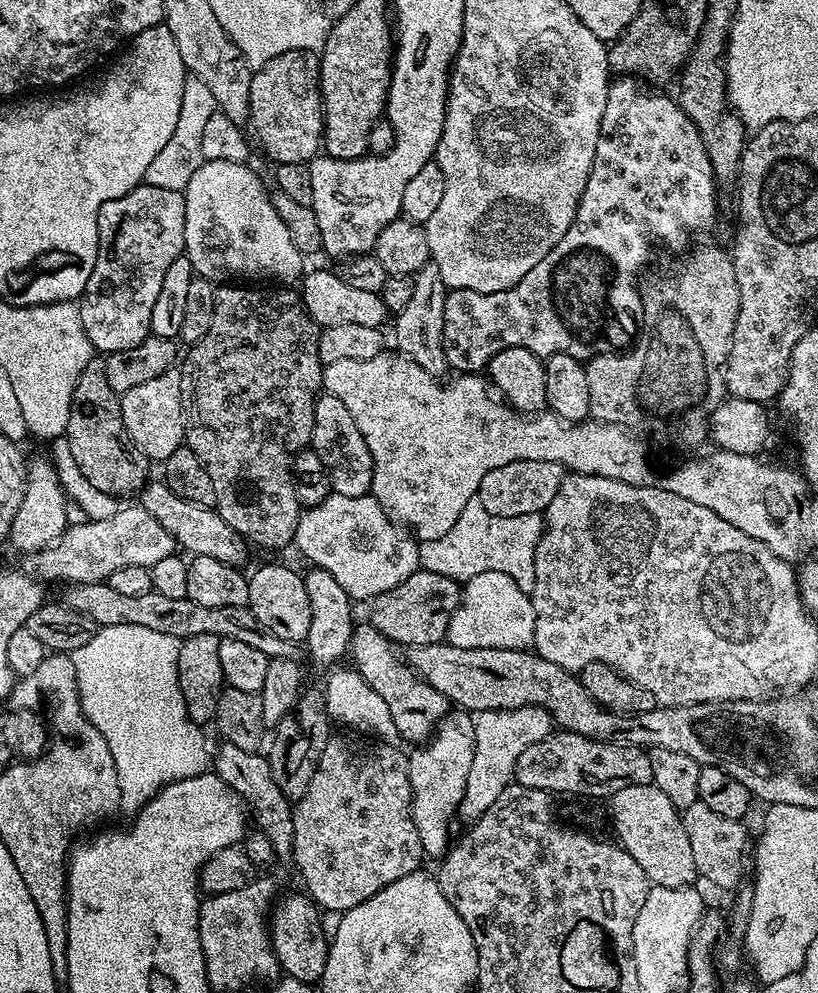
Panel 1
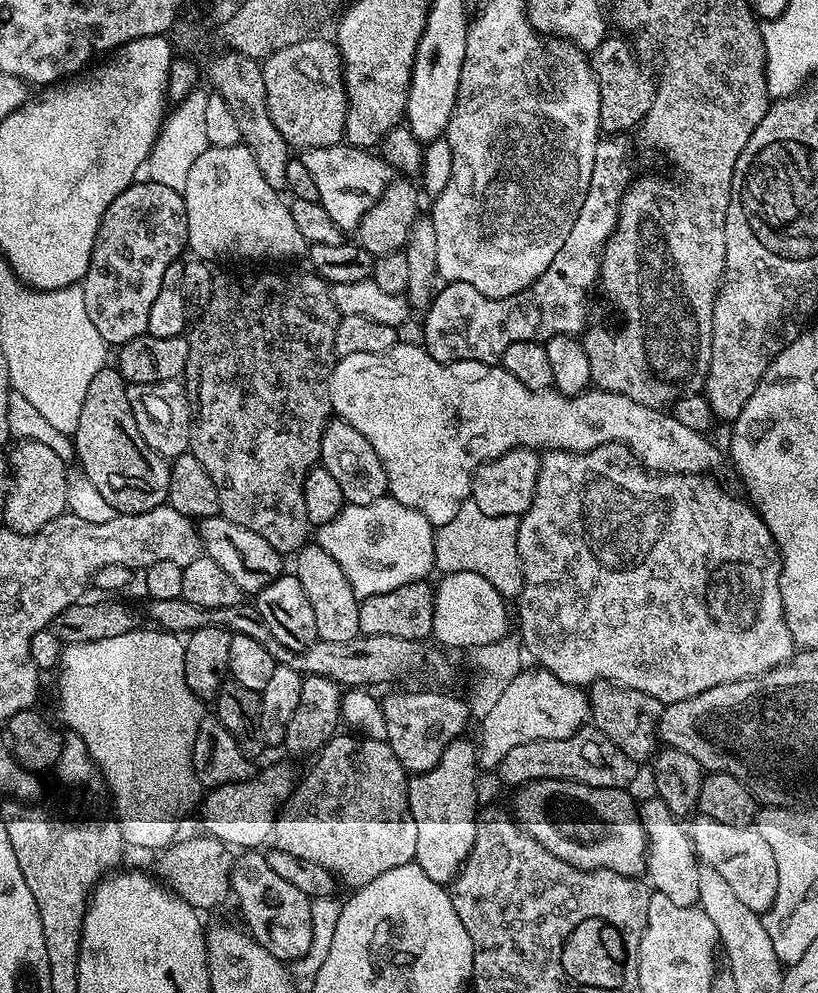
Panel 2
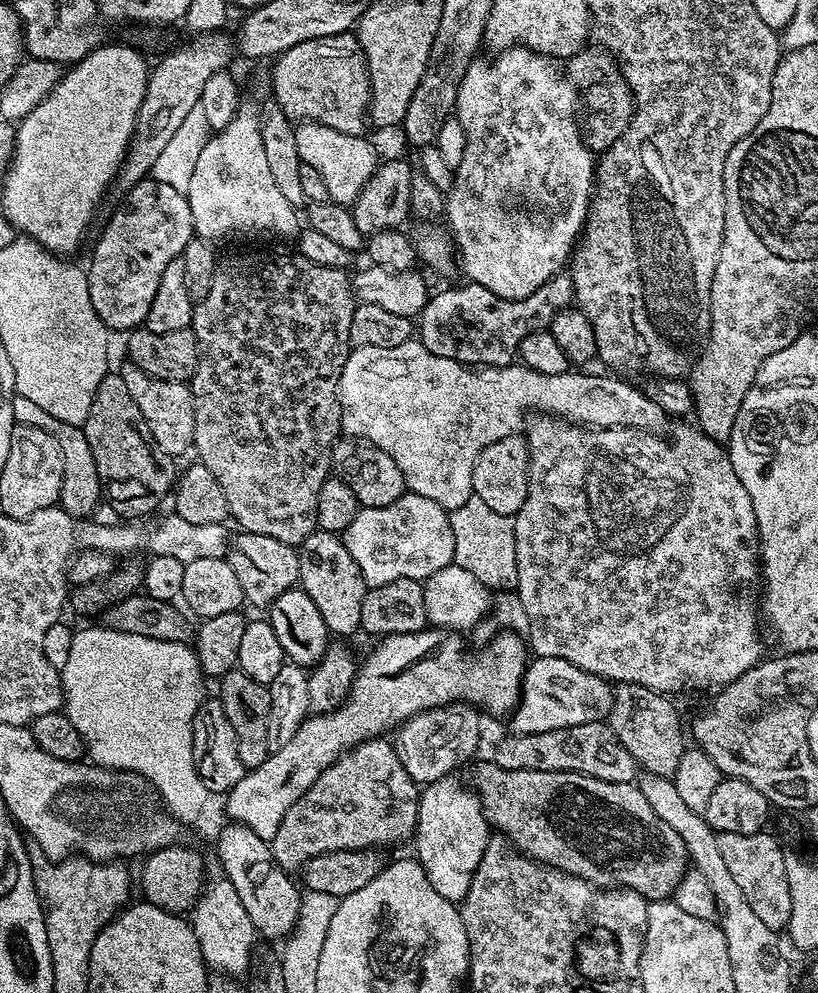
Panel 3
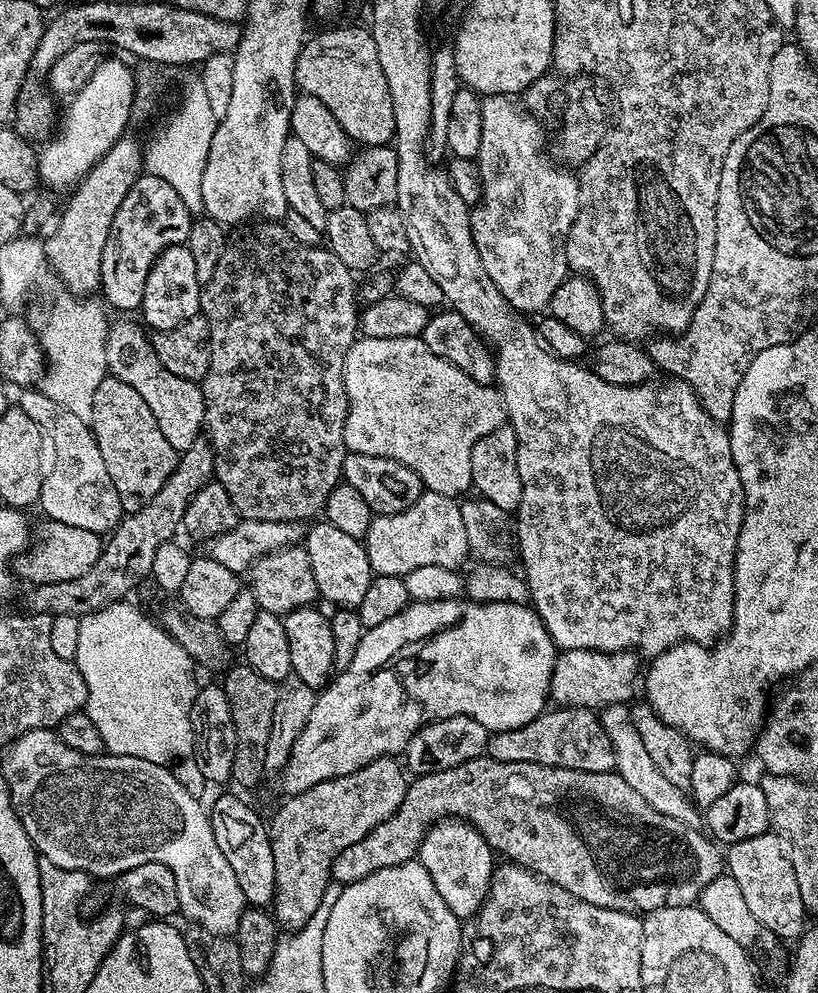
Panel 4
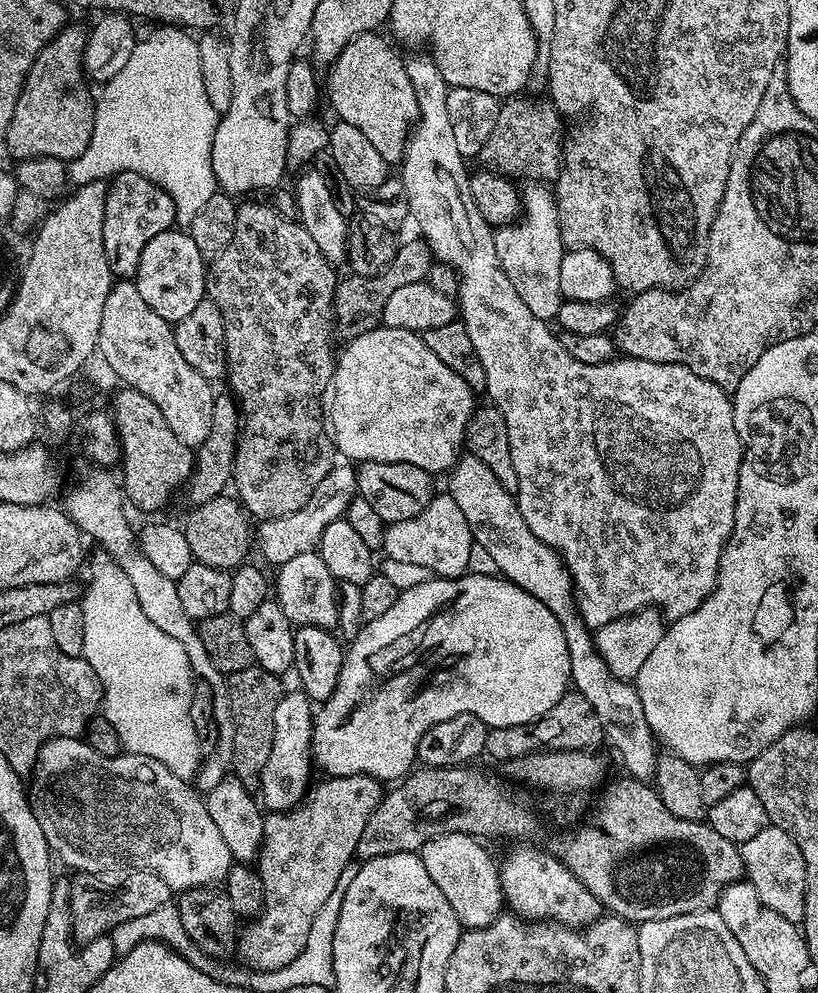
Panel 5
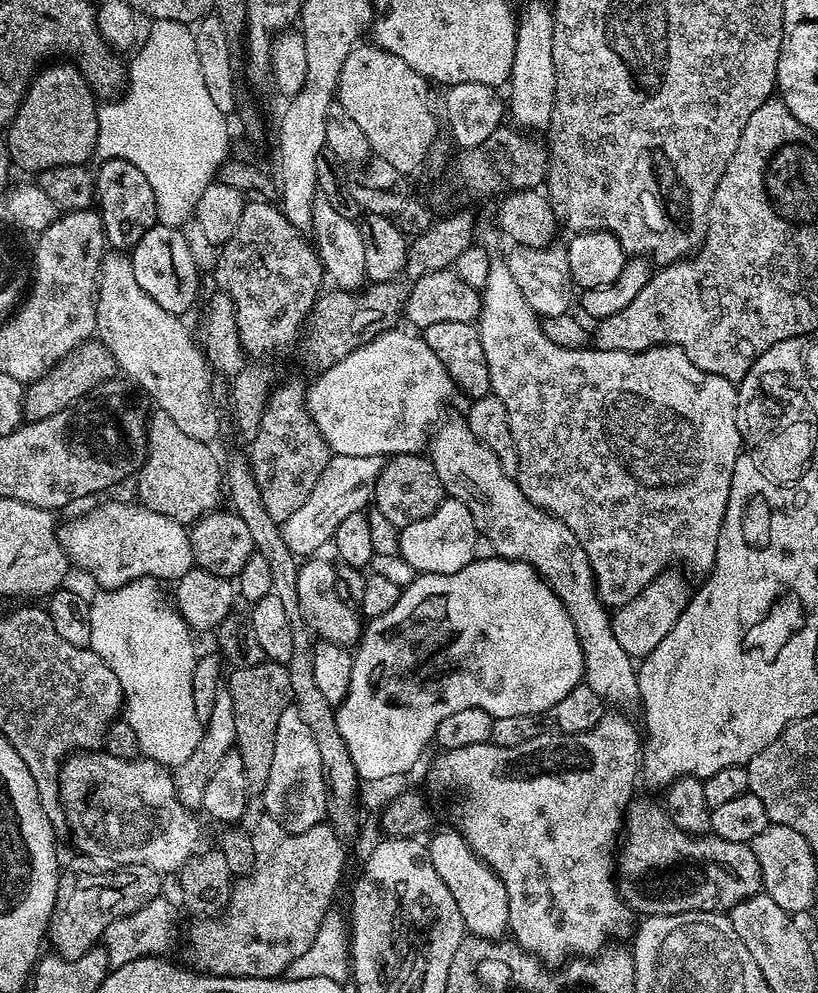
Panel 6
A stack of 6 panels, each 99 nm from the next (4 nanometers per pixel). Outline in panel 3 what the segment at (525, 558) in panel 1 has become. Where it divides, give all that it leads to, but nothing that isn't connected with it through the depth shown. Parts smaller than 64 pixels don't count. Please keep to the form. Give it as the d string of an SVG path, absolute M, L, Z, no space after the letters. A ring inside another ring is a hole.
M474 494L462 506L453 509L449 516L454 534L453 563L469 571L490 590L515 589L518 574L514 551L515 517L495 513Z

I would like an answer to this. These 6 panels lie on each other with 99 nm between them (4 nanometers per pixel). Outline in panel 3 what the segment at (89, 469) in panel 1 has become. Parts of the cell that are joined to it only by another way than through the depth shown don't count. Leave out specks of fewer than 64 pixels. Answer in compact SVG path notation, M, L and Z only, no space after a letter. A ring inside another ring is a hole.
M119 374L102 378L82 427L86 442L90 442L90 454L94 454L94 466L98 466L103 491L124 515L121 517L144 518L140 516L154 511L160 499L173 491L178 479L177 461L152 441L142 410L138 410L138 402L130 398L130 390L126 390L126 382L122 382Z

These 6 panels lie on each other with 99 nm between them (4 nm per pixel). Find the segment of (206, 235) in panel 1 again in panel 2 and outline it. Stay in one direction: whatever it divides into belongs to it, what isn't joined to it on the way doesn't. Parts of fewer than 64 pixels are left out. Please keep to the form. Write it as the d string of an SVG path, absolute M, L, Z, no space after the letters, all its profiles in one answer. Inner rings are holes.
M243 142L230 146L229 148L213 148L209 147L200 157L194 161L194 166L190 166L190 174L186 174L186 190L182 193L184 197L184 205L186 206L186 222L188 223L188 243L187 247L192 248L191 255L205 262L215 261L215 256L241 256L244 260L288 260L291 256L304 256L309 248L308 241L302 238L302 234L298 230L298 226L294 226L294 218L292 217L292 209L286 203L284 204L284 196L274 190L274 186L270 186L270 182L266 182L266 178L262 178L262 170L258 170L258 162L254 162L254 154L248 149Z

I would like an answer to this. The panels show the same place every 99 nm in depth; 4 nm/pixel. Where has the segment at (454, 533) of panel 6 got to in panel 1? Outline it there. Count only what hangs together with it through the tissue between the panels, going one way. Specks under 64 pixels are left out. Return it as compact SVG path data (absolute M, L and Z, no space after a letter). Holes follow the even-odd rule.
M332 492L313 508L303 509L294 548L309 560L309 565L334 574L338 586L353 602L371 602L378 594L394 590L398 582L420 568L419 543L398 527L371 494L346 498Z

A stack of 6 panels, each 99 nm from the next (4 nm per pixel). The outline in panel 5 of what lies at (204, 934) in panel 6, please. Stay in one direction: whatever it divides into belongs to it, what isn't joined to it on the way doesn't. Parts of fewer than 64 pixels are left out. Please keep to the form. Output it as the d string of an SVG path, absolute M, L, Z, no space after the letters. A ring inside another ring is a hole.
M334 776L324 778L324 781L313 783L309 787L306 799L299 806L292 809L290 812L268 812L264 817L264 842L260 845L260 854L258 857L259 867L262 869L264 878L264 902L265 905L262 911L251 922L243 925L242 931L239 933L236 941L236 952L241 956L243 963L249 969L258 971L278 970L282 966L286 966L288 962L293 962L298 954L302 954L303 947L306 946L308 937L310 937L310 928L314 923L315 915L322 909L322 904L326 902L331 890L337 885L338 876L345 869L346 864L350 863L357 855L360 847L360 839L362 838L362 830L366 830L366 822L368 816L374 814L374 810L380 805L380 800L385 794L385 789L382 787L381 781L376 780L372 776Z

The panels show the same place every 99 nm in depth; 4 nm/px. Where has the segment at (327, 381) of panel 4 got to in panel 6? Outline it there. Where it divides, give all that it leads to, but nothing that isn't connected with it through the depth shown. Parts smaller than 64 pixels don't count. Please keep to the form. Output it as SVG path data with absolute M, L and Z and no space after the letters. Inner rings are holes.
M252 198L245 203L242 214L238 218L238 230L234 230L234 238L227 240L219 249L214 269L214 277L215 276L216 284L220 287L217 289L219 289L223 295L229 296L232 300L232 305L236 311L236 321L238 322L240 345L244 347L245 352L249 350L249 348L252 348L252 351L270 350L270 347L274 345L287 343L287 340L291 340L291 336L297 334L296 328L305 327L307 325L308 317L316 304L316 299L322 292L320 283L325 283L326 280L324 267L320 264L320 256L316 253L315 247L310 243L309 237L305 235L305 233L300 232L291 222L289 222L283 207L277 206L273 201L261 198ZM287 379L271 389L257 434L250 440L252 453L246 456L252 466L254 482L261 491L263 505L272 519L282 522L295 514L310 498L322 470L330 459L328 443L308 412L306 384L303 379Z

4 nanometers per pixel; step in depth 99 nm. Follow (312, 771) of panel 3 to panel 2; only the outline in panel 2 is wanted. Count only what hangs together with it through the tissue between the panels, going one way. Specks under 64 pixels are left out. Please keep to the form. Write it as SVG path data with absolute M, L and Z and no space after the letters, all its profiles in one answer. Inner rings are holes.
M276 764L268 772L268 784L263 784L259 778L253 778L213 788L204 800L203 831L229 846L237 844L237 849L240 850L263 849L272 840L277 815L291 796L293 787L294 776L292 780L291 770L284 764Z

